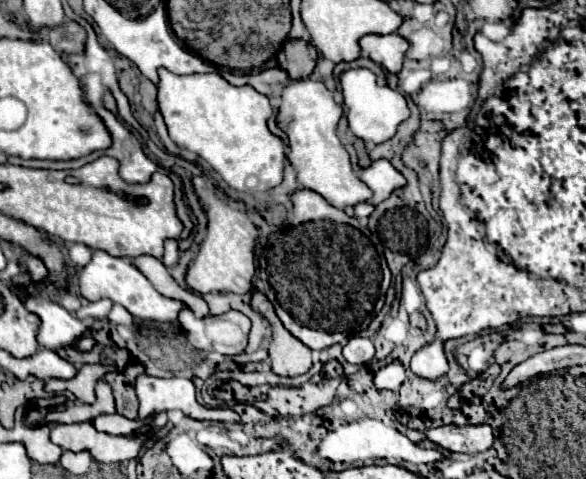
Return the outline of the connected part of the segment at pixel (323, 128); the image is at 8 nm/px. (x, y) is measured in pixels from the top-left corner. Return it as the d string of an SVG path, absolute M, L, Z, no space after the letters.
M314 80L290 82L282 92L282 104L276 116L276 124L288 136L288 160L298 172L298 182L302 188L310 188L322 194L332 206L346 208L358 202L370 200L372 192L354 174L350 156L336 136L336 124L342 116L342 108L334 102L332 92Z

